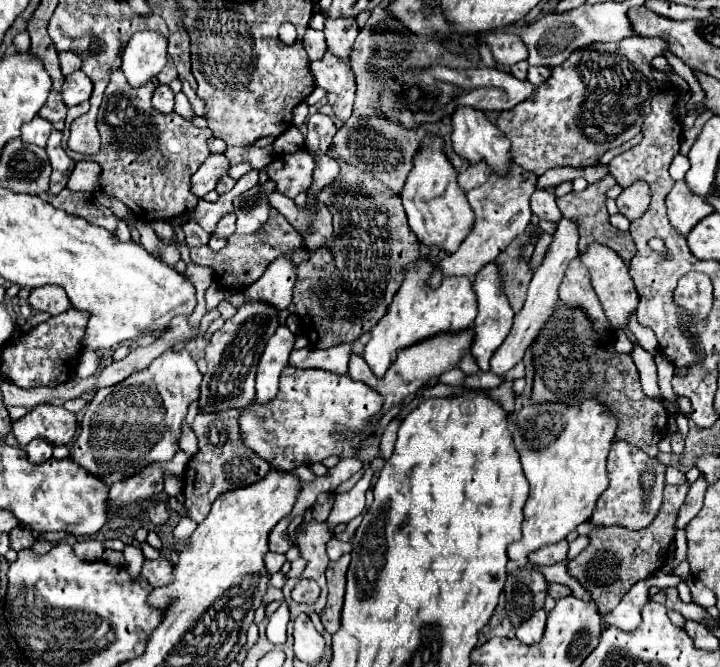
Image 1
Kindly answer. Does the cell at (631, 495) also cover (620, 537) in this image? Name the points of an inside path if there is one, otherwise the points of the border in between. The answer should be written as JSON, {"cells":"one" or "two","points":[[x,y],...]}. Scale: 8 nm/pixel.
{"cells":"two","points":[[599,527],[621,526],[622,528],[627,528],[631,531],[644,530],[644,528],[647,528],[658,517],[663,502],[663,491],[667,485]]}

